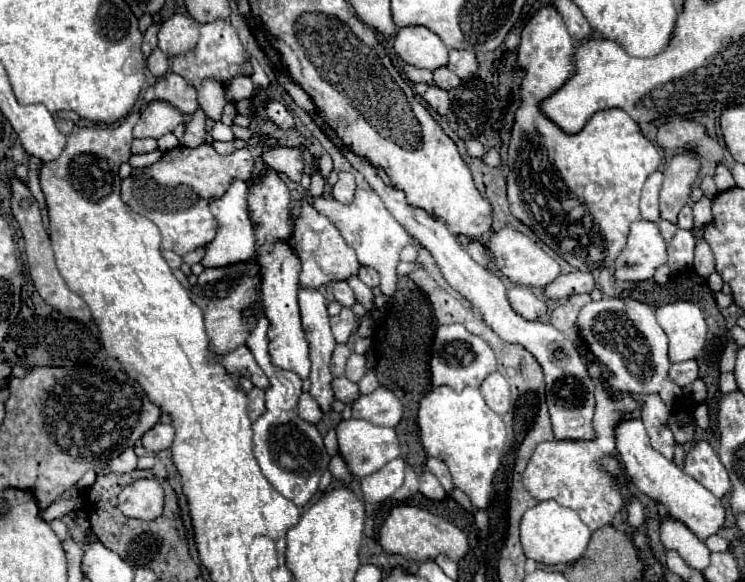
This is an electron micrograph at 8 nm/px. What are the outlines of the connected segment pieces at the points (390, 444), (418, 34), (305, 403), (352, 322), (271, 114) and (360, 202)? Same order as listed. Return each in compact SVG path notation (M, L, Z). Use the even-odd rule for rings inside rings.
M348 419L348 421L340 421L340 425L336 427L336 433L338 433L340 455L344 457L348 469L356 477L366 477L370 473L376 473L388 461L392 461L400 455L396 431L390 427L378 427L378 425L372 425L368 421L362 421L362 419Z
M402 27L396 35L394 49L404 63L414 67L434 71L448 63L448 47L426 27Z
M302 393L300 395L300 399L298 399L298 415L304 421L310 421L314 425L322 419L322 409L318 407L318 403L314 401L314 397L310 393Z
M344 307L336 317L332 317L330 323L332 323L334 339L336 339L338 343L346 343L348 337L352 335L352 331L358 329L358 317L354 315L352 309L346 309L346 307Z
M266 99L266 101L264 101L264 109L266 109L268 119L270 119L272 123L276 123L278 127L282 127L282 129L294 127L294 117L286 111L286 107L284 107L280 101Z
M356 189L354 201L350 205L342 205L340 201L336 201L332 197L328 197L328 199L326 197L316 197L314 207L322 215L326 215L330 221L334 221L334 225L342 233L344 241L350 247L354 247L360 265L368 265L368 267L378 271L378 275L382 279L382 283L380 283L382 293L384 295L394 295L398 282L396 275L398 255L400 255L402 247L408 243L408 235L406 235L406 229L384 207L382 199L372 189Z

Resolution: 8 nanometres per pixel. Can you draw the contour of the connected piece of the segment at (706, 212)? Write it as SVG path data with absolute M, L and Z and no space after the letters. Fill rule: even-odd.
M702 197L702 199L694 205L694 225L696 225L696 229L702 229L702 227L706 227L708 223L714 221L710 207L712 207L712 201L710 201L708 197Z

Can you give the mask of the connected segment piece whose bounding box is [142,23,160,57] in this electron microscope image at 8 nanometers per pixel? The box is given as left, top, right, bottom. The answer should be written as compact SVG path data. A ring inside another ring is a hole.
M152 23L152 25L146 29L146 33L144 33L142 51L144 51L144 55L146 55L146 57L148 57L148 55L150 55L150 51L156 47L156 33L158 33L158 29L160 29L160 23Z

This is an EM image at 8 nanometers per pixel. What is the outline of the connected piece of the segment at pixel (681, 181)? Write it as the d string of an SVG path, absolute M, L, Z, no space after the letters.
M686 149L672 157L664 169L664 183L660 189L660 213L662 219L676 223L676 215L688 203L692 185L698 179L700 161L694 149Z

